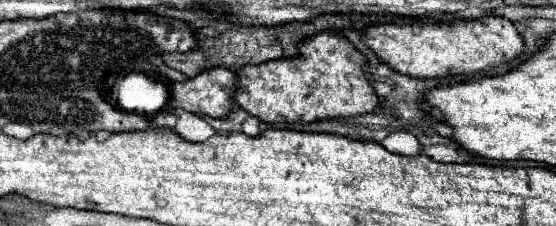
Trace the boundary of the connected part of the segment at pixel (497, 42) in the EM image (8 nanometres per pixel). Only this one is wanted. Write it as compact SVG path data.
M488 16L480 20L456 20L454 24L424 24L424 26L396 26L396 24L378 24L370 26L362 36L364 42L396 72L412 78L446 78L446 76L472 76L486 74L500 68L502 64L512 62L524 52L524 38L516 26L500 16Z

